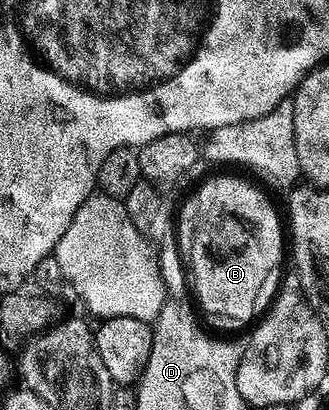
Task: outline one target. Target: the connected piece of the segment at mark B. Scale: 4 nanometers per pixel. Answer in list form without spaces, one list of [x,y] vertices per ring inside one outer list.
[[[214,176],[199,186],[196,196],[206,208],[188,265],[189,271],[194,271],[194,292],[198,295],[198,304],[210,316],[249,325],[255,319],[254,311],[258,308],[258,299],[266,283],[276,279],[282,268],[283,217],[282,220],[278,217],[273,202],[252,181],[241,180],[238,176]]]

